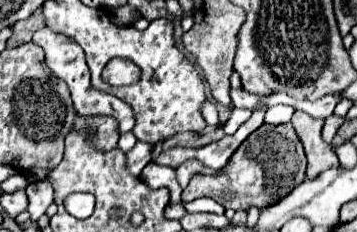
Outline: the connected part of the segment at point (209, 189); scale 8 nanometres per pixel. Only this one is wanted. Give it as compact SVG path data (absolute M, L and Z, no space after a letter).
M291 123L283 125L261 125L253 131L231 155L227 165L217 175L193 175L189 185L183 189L181 199L193 201L197 197L211 197L225 209L265 209L283 197L287 197L305 179L307 159L303 145L295 135Z

